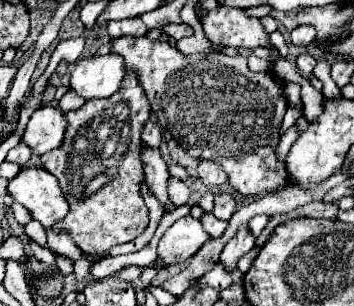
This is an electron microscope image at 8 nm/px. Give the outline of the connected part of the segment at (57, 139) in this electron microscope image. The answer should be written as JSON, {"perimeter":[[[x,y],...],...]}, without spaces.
{"perimeter":[[[46,105],[32,113],[22,141],[38,155],[44,155],[52,149],[58,149],[64,143],[66,133],[66,117],[58,107]]]}

